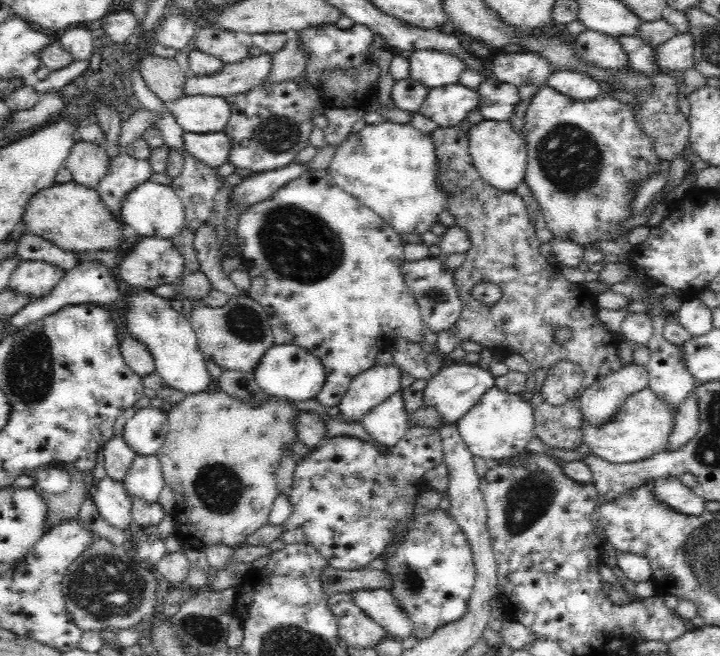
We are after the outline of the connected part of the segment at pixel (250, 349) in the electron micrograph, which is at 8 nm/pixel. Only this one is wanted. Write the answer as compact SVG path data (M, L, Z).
M246 294L232 297L223 307L212 308L201 300L191 300L189 322L197 337L197 346L205 359L223 371L252 372L274 345L273 328L265 308Z

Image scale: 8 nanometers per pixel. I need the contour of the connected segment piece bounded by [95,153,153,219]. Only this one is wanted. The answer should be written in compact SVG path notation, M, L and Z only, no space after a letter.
M123 153L109 162L108 172L95 190L112 217L117 219L121 217L122 199L134 187L146 182L152 174L147 160L138 160Z

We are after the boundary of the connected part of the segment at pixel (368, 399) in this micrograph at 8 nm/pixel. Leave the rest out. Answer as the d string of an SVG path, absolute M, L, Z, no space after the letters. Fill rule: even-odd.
M374 366L358 374L338 404L344 422L357 422L375 406L399 392L401 370L394 366Z

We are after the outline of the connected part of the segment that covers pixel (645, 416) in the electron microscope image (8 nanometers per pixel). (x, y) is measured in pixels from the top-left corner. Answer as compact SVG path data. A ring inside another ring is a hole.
M647 387L622 402L622 406L618 406L608 422L594 426L583 420L580 443L586 446L592 456L611 464L640 462L664 450L668 434L672 430L674 414L674 410Z

